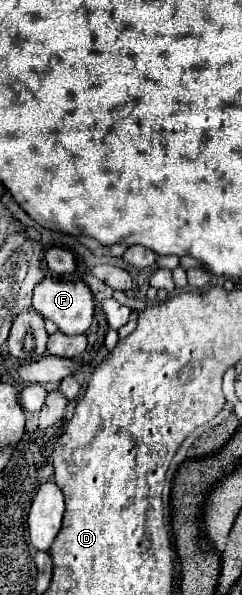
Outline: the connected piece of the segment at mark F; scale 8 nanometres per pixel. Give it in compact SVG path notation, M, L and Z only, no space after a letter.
M43 278L33 290L33 308L41 312L43 318L53 320L63 334L85 334L91 326L95 314L95 302L89 286L83 280L63 280L63 278Z

